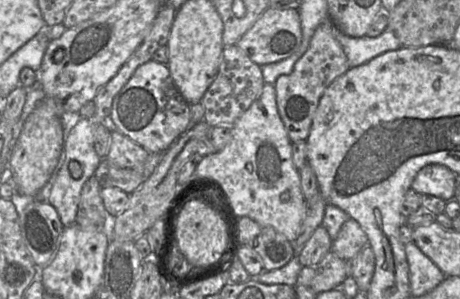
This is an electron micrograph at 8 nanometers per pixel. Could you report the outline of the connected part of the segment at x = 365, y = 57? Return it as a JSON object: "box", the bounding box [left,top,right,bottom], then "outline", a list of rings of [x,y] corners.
{"box":[336,29,401,67],"outline":[[[390,29],[377,37],[350,37],[337,31],[336,37],[346,55],[350,67],[362,65],[374,57],[391,50],[397,50],[401,43]]]}

